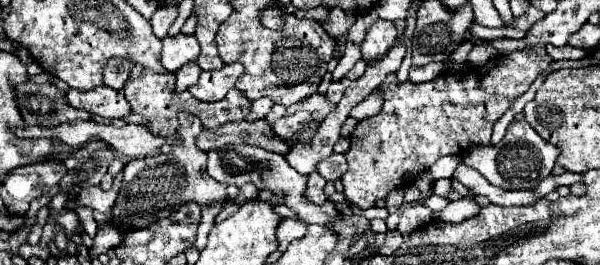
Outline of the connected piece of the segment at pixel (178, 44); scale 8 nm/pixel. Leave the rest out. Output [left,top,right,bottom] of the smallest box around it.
[161,33,199,71]

